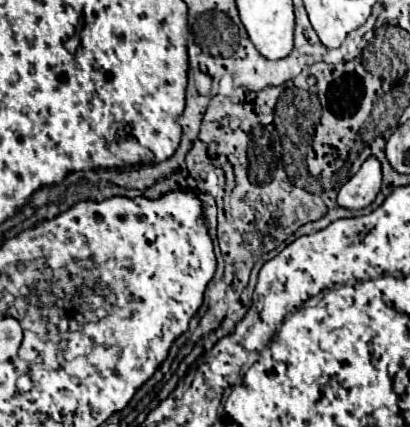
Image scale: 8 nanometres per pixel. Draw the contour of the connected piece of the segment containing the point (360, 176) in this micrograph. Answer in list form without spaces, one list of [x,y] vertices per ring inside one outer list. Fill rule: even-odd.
[[[368,158],[362,168],[340,188],[338,206],[348,210],[368,208],[380,192],[382,170],[376,158]]]

